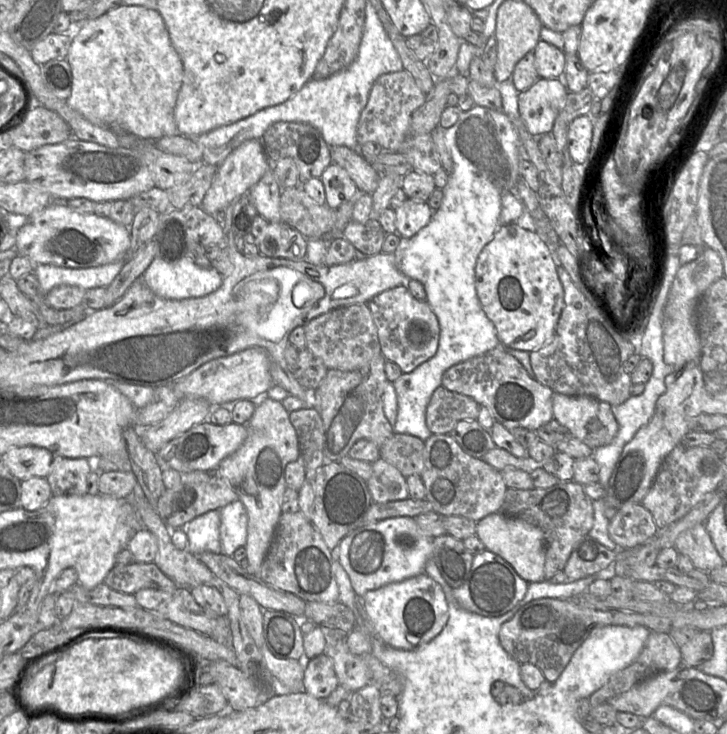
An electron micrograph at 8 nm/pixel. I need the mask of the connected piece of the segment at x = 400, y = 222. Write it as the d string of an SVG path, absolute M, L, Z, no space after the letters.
M407 198L395 209L396 232L404 238L411 238L430 221L434 210L426 201Z

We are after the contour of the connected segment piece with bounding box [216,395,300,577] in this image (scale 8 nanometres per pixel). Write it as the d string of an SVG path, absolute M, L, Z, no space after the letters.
M267 395L261 397L255 411L246 423L248 436L244 443L226 457L216 468L218 477L229 482L238 493L247 516L247 541L244 546L249 563L249 574L259 577L261 566L271 546L276 527L282 514L282 500L286 490L285 467L299 457L299 442L289 412L282 402Z

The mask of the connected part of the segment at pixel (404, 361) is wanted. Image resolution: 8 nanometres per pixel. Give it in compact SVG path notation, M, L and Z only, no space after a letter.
M406 284L379 293L366 304L377 327L381 354L387 361L395 362L402 373L411 372L436 353L440 336L438 319L427 301L413 297Z

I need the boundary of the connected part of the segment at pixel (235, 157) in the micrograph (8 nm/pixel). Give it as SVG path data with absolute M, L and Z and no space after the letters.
M250 139L242 142L217 166L216 174L205 194L201 208L209 215L214 215L217 211L225 209L231 201L248 193L268 169L269 161L265 155L261 139Z

